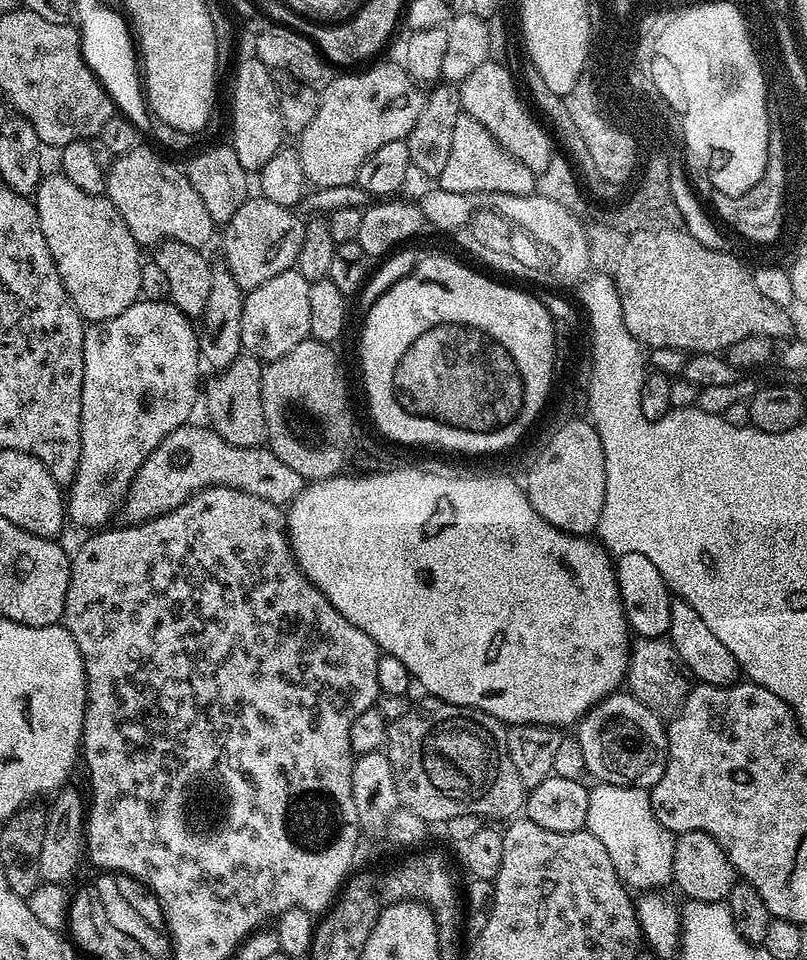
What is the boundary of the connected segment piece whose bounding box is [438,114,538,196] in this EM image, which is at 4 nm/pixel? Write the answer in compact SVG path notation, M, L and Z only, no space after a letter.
M461 114L454 125L454 139L450 146L450 159L438 177L438 187L454 194L522 194L531 196L537 191L537 173L531 172L518 158L510 155L501 144L474 118Z

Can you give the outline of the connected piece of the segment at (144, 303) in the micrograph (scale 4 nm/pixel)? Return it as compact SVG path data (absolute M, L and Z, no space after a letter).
M141 299L139 302L131 304L122 314L118 314L109 320L98 320L87 325L84 333L84 381L82 382L82 418L80 419L80 433L82 434L82 450L80 451L80 461L76 477L73 478L70 487L66 492L66 516L69 521L81 524L88 530L96 530L107 525L111 516L115 517L120 508L124 505L124 499L128 497L128 492L132 489L132 479L138 474L138 470L150 458L150 454L160 445L174 429L189 423L192 407L198 404L198 389L200 384L200 341L198 332L192 329L193 321L189 317L182 315L171 302L162 300Z

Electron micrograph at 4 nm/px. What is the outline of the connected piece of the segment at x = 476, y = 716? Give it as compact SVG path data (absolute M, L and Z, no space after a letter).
M424 698L421 704L413 703L406 714L389 723L386 753L389 758L390 769L393 771L394 786L397 787L399 803L403 807L410 809L414 814L418 814L418 818L428 821L429 825L433 825L442 819L454 818L455 815L479 816L488 822L500 822L496 820L508 822L513 818L519 817L525 807L526 789L522 778L518 778L518 770L514 770L514 762L508 753L505 725L501 721L495 720L490 714L486 714L477 708L463 708L457 704L452 704L449 700L438 700L435 698Z

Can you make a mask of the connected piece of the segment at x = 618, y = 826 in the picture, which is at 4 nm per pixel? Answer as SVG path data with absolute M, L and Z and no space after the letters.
M597 783L588 793L588 822L586 825L587 831L594 834L594 838L598 838L598 842L602 842L602 846L606 846L606 854L610 854L610 862L614 862L614 870L618 870L620 879L628 885L629 889L637 890L660 890L667 885L672 878L672 855L674 854L674 846L676 841L673 833L669 832L668 829L663 828L658 822L658 818L654 814L652 809L652 797L643 788L631 788L630 786L618 786L617 784L601 784Z

